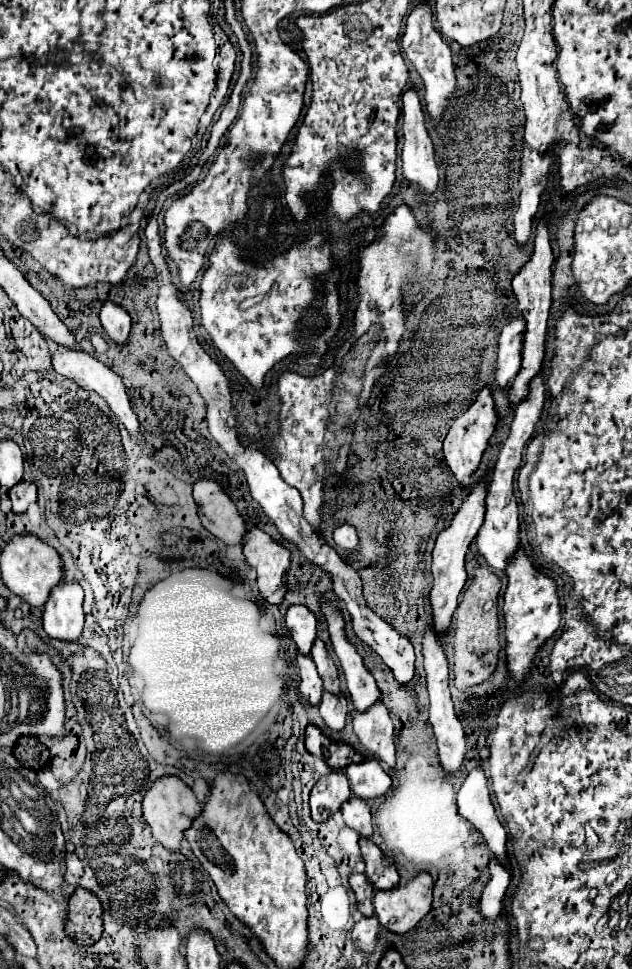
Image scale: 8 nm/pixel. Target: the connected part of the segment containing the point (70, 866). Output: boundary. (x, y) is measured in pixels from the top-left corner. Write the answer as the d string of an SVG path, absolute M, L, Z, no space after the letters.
M75 853L65 855L65 881L73 887L77 887L79 879L83 875L83 863Z

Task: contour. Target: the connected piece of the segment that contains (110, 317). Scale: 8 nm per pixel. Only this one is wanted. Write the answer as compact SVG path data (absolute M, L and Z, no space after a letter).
M105 301L101 307L101 325L113 341L123 345L131 331L131 317L123 307L115 305L113 301Z

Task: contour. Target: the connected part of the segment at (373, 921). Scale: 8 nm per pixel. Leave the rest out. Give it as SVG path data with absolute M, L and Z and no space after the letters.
M371 915L371 917L361 917L355 925L353 925L353 931L351 931L351 939L353 939L353 945L357 949L361 949L363 953L373 953L375 949L375 937L379 935L379 919L377 915Z

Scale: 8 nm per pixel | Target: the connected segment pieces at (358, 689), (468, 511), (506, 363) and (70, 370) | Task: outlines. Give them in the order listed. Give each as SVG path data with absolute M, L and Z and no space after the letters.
M319 599L321 613L327 619L329 625L329 637L335 649L335 655L341 661L345 679L347 679L347 689L351 693L351 701L359 711L365 711L369 705L381 699L381 693L375 685L373 675L363 663L363 657L355 651L355 647L347 641L345 637L345 621L339 613L339 607L333 601Z
M481 477L475 487L469 491L467 499L461 503L459 511L453 515L451 523L447 529L443 529L435 541L433 547L433 589L431 589L431 605L433 605L433 623L437 633L443 637L445 629L451 623L451 615L457 607L457 597L467 581L467 573L465 573L465 553L471 545L471 541L475 539L481 523L483 523L483 515L485 515L485 497L487 497L487 477Z
M513 317L499 335L497 361L495 361L495 387L497 389L505 389L515 379L521 367L523 331L525 331L525 321L521 317Z
M51 347L51 361L53 361L53 369L59 373L59 375L65 375L65 379L73 379L81 389L87 389L87 391L95 391L97 395L101 395L107 405L111 407L111 411L121 419L121 423L127 427L127 431L131 433L131 437L141 443L141 429L139 429L139 421L137 421L137 415L133 413L131 409L131 403L129 403L129 397L127 397L127 391L125 391L125 385L121 381L121 377L111 371L107 365L103 365L101 361L97 361L95 357L83 353L83 351L75 351L75 349L69 349L69 347Z

